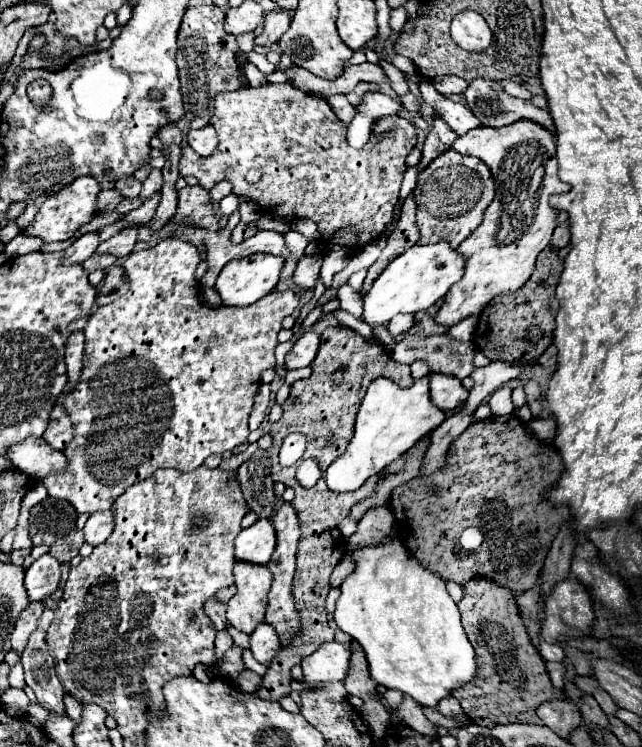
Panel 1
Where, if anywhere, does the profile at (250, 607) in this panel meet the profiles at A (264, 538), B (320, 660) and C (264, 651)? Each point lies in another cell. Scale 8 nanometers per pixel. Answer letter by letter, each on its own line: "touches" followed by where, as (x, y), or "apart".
A: touches (251, 562)
B: apart
C: touches (256, 625)

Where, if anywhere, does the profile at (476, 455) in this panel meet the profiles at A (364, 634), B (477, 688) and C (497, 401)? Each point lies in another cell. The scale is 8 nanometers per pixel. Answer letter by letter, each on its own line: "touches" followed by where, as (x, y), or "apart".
A: touches (420, 562)
B: touches (492, 580)
C: touches (501, 414)

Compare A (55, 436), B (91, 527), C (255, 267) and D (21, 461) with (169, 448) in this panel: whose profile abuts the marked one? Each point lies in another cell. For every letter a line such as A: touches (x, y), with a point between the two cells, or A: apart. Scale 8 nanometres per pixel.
A: touches (72, 425)
B: touches (100, 511)
C: touches (248, 304)
D: touches (61, 472)

